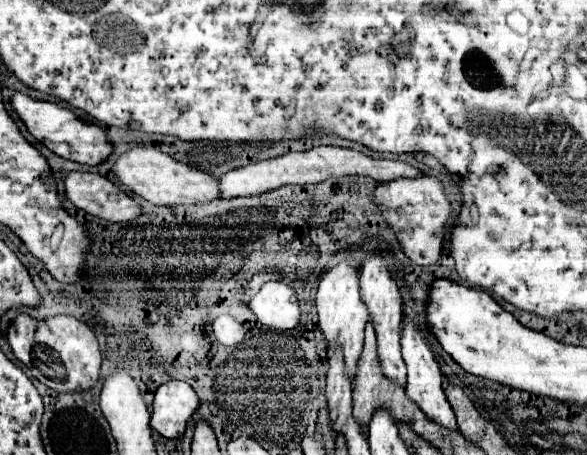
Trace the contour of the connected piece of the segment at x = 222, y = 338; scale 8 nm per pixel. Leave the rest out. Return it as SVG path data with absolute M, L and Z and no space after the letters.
M220 315L220 317L214 321L212 327L214 327L216 339L218 339L222 345L236 345L236 343L240 343L242 337L244 337L244 327L242 327L236 319L232 319L232 317L228 317L228 315Z

